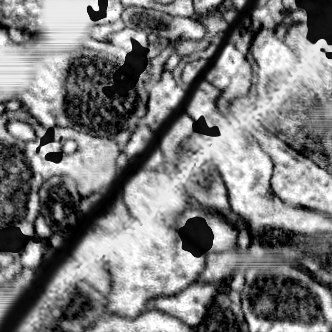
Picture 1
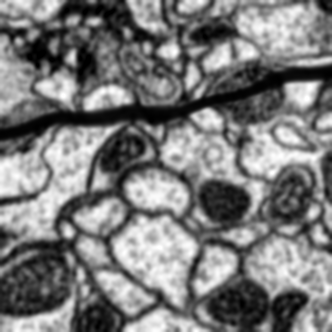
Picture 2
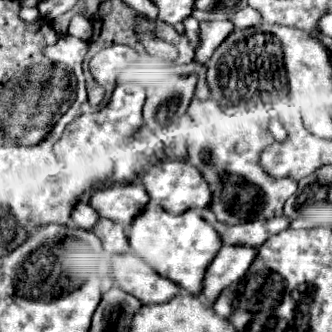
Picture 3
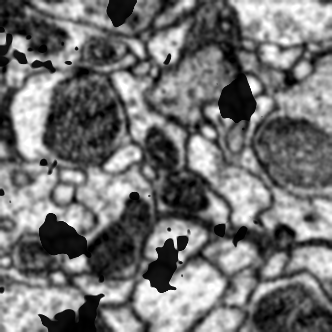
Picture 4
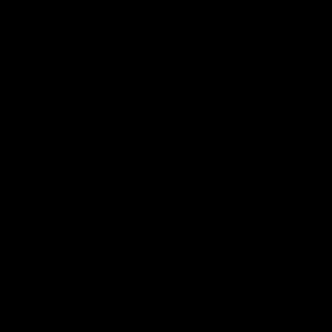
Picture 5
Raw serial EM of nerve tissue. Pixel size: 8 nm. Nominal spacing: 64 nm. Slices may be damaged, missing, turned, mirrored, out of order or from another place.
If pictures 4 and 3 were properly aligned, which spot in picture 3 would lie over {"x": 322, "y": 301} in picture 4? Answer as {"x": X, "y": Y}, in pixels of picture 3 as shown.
{"x": 22, "y": 243}

